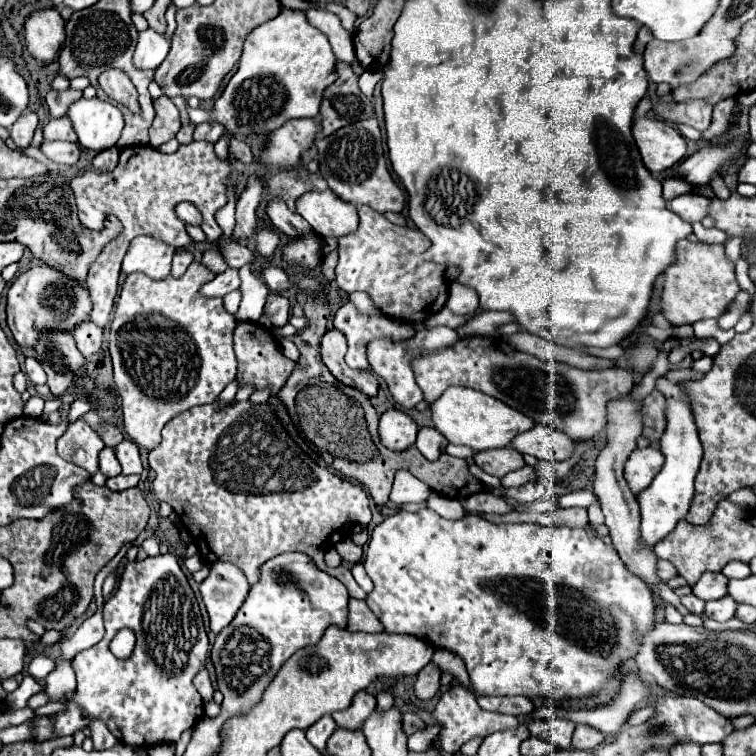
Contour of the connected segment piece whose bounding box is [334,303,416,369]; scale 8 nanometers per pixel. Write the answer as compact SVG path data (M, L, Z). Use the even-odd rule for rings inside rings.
M344 303L338 309L334 327L346 335L348 339L346 363L356 369L370 369L366 347L372 339L384 337L400 341L411 338L416 333L409 323L394 321L382 315L364 315L352 303Z

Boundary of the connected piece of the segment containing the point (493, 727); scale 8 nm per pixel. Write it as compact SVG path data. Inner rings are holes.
M454 685L450 691L446 691L436 709L434 709L434 717L442 723L442 729L440 729L440 735L438 735L438 741L440 741L440 749L444 753L454 753L458 751L466 741L470 741L472 737L486 737L490 733L496 733L496 731L504 731L504 729L510 729L514 727L518 721L514 715L502 715L502 713L492 713L492 711L484 711L478 703L476 703L476 695L468 689L468 687L462 687L462 685Z

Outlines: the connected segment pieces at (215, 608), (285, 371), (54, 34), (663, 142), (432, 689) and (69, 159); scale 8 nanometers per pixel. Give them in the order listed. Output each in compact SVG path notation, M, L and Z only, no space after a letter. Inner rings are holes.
M228 561L212 565L210 575L200 583L200 593L210 615L212 633L220 633L232 623L238 609L246 601L248 591L250 583L240 567Z
M238 323L236 331L234 331L234 349L236 349L236 357L238 357L238 379L242 381L242 385L254 383L258 389L270 387L272 393L278 393L284 387L284 383L288 381L288 377L296 365L294 361L286 359L280 353L274 335L268 329L258 327L256 323Z
M56 9L34 11L24 23L24 43L28 53L50 65L58 59L58 51L66 39L64 19Z
M654 117L634 119L632 133L640 149L644 167L652 175L672 169L686 155L684 137L666 121Z
M428 663L418 673L418 679L414 683L416 697L420 697L420 699L432 699L438 693L438 689L440 689L440 675L442 675L442 671L434 663Z
M44 139L40 143L40 149L54 163L76 165L78 159L80 159L80 145L78 143L70 143L70 141L46 141Z

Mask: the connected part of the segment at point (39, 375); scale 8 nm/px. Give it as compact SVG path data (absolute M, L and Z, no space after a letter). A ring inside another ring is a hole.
M26 357L26 375L30 377L30 381L34 385L44 385L46 383L46 373L44 373L42 365L38 361L34 361L34 357Z

